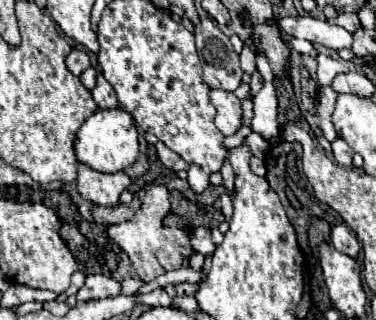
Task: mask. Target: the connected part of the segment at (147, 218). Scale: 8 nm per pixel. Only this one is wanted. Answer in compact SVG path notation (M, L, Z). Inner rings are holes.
M151 186L147 190L147 196L145 196L141 208L135 212L135 216L131 220L111 224L105 228L107 236L129 254L129 258L135 266L135 274L145 282L151 282L169 270L181 268L183 258L189 258L193 254L189 234L185 230L163 226L163 218L169 212L171 212L169 190L165 186Z

